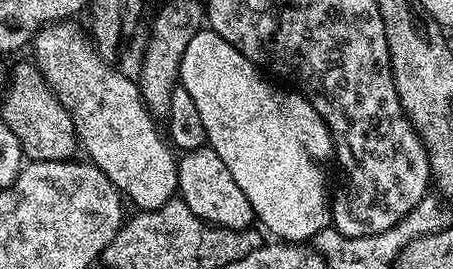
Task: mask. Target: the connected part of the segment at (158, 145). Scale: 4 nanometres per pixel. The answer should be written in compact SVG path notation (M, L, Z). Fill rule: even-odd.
M73 20L59 21L53 25L44 25L34 35L32 50L34 49L33 64L44 75L50 84L50 90L60 99L60 103L68 111L74 124L74 133L78 137L81 152L88 158L91 165L96 166L104 175L108 175L110 182L118 188L127 202L130 201L138 211L158 209L164 203L175 200L178 193L178 162L176 153L168 144L163 130L158 129L155 118L146 104L142 102L142 92L138 90L137 80L117 73L110 65L105 65L103 54L94 48L94 42Z

